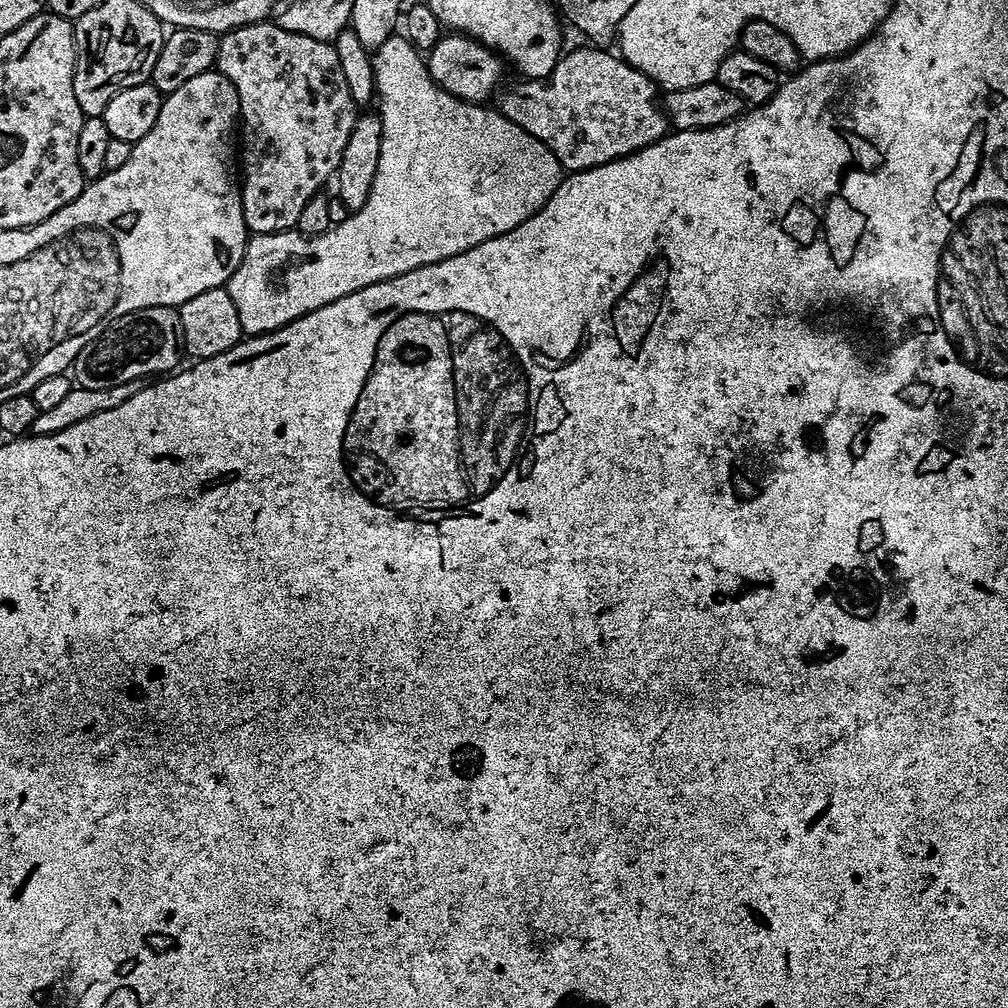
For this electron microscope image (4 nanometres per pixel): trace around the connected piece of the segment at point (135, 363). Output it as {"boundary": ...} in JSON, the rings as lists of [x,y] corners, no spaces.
{"boundary":[[[175,307],[143,308],[134,310],[106,326],[94,342],[86,342],[78,350],[70,369],[75,383],[86,390],[106,390],[110,386],[122,386],[122,382],[134,382],[171,374],[181,367],[182,326]]]}

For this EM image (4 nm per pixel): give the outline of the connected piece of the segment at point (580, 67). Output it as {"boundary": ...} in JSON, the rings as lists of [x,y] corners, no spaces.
{"boundary":[[[600,46],[576,48],[557,59],[554,70],[543,80],[521,79],[521,84],[501,91],[498,110],[510,122],[522,126],[538,142],[542,142],[558,158],[561,169],[581,172],[594,166],[602,166],[611,160],[629,156],[660,140],[669,131],[670,125],[658,103],[658,88],[652,79],[630,66],[619,55],[611,56]]]}

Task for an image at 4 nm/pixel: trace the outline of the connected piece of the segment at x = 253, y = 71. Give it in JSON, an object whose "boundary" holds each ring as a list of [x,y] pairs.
{"boundary":[[[265,22],[242,26],[233,32],[219,37],[220,45],[216,55],[215,71],[221,72],[234,86],[240,99],[239,119],[242,121],[242,136],[244,132],[244,148],[242,144],[242,187],[240,197],[244,207],[244,221],[249,233],[287,232],[295,229],[298,218],[305,208],[306,202],[314,198],[323,188],[324,183],[335,177],[338,166],[342,162],[342,150],[346,150],[346,138],[350,138],[350,130],[354,126],[358,115],[358,106],[350,98],[350,89],[346,86],[346,77],[342,75],[342,66],[338,63],[338,54],[335,47],[327,40],[315,40],[306,34],[291,32],[281,28],[279,23]]]}

